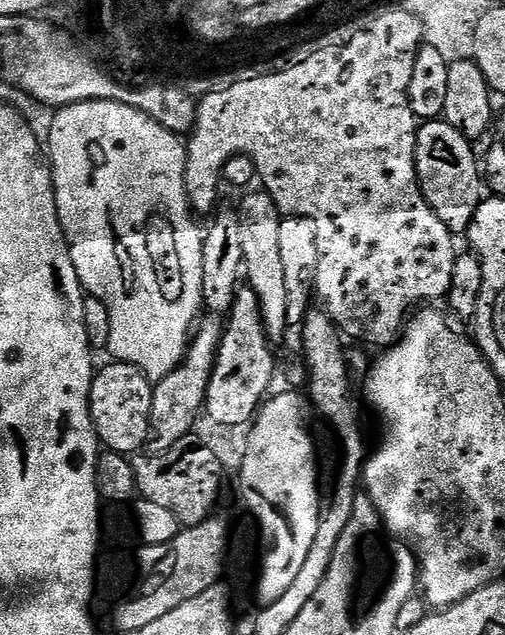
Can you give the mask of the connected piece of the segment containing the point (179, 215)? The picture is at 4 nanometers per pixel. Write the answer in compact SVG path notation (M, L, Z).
M91 99L88 103L73 103L67 107L61 108L57 112L58 115L54 119L54 124L50 127L50 147L48 143L48 163L52 168L54 177L54 196L56 197L56 205L58 206L58 216L60 217L60 225L62 232L66 235L66 244L70 247L70 256L72 257L72 265L76 265L76 273L82 282L82 290L86 292L91 299L99 299L104 301L104 305L108 309L108 317L112 317L112 333L110 334L109 354L114 355L113 358L120 363L130 363L136 369L140 369L151 381L157 381L168 377L168 373L172 373L182 362L182 358L186 356L186 352L190 346L192 332L195 330L196 324L199 322L200 314L203 310L202 306L202 290L204 289L204 238L203 228L198 228L199 220L190 209L190 202L186 196L186 143L177 135L170 134L168 129L164 129L164 125L160 125L152 117L148 117L143 111L138 111L134 107L129 107L126 103L117 103L115 99Z

